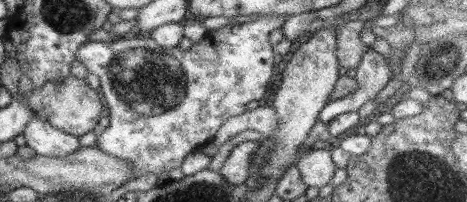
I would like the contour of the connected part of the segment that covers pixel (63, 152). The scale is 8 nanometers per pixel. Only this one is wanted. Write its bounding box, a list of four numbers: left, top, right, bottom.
[21,117,79,158]

